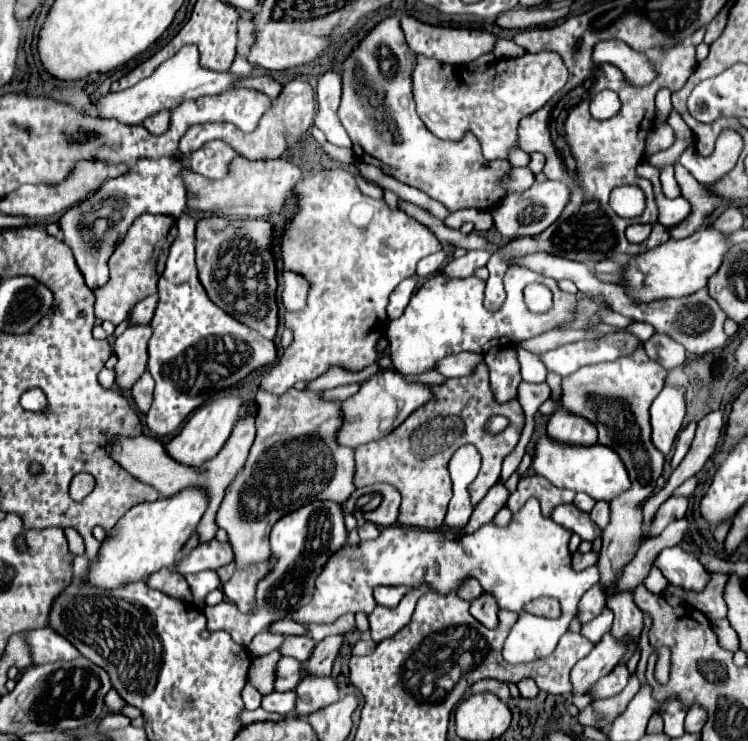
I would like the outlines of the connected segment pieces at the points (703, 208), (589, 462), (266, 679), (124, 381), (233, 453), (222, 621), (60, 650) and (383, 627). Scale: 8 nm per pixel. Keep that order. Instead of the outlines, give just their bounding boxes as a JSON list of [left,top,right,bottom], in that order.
[[670,163,730,239],[532,435,630,501],[248,649,280,695],[114,325,152,391],[106,417,256,543],[204,503,348,645],[26,627,80,665],[368,586,429,643]]

